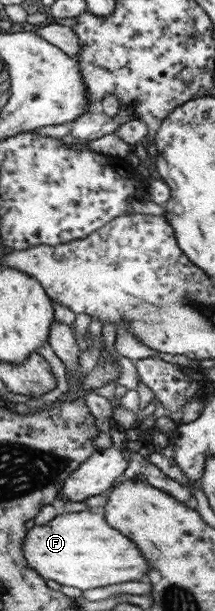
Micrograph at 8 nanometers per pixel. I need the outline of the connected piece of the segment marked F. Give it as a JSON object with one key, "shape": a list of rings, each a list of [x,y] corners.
{"shape":[[[79,511],[64,513],[40,526],[32,526],[23,537],[22,557],[24,561],[45,581],[51,579],[58,585],[76,587],[82,591],[102,587],[104,585],[116,585],[124,581],[145,580],[148,561],[142,557],[138,546],[122,535],[118,530],[112,529],[98,511]]]}

